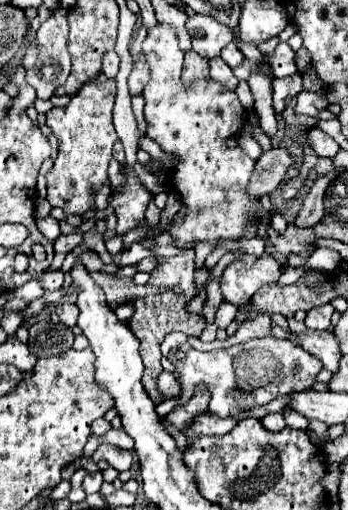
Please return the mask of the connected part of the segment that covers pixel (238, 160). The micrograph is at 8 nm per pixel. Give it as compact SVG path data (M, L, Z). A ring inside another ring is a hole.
M155 25L149 29L142 52L147 55L151 69L151 79L143 89L147 137L155 139L165 151L173 151L177 155L177 167L171 181L181 195L185 215L180 224L168 230L175 239L174 245L181 249L187 243L205 242L217 247L223 241L239 241L245 233L253 205L247 195L247 185L255 161L247 157L239 146L229 149L225 141L239 133L247 120L246 110L233 91L213 79L195 81L189 89L183 87L183 51L177 47L177 35L171 27Z

